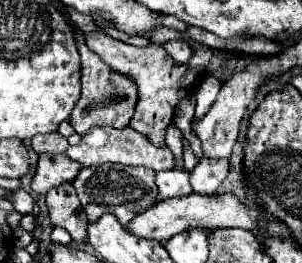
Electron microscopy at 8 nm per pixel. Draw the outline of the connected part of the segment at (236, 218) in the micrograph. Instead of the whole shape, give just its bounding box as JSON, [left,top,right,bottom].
[124,194,256,242]

